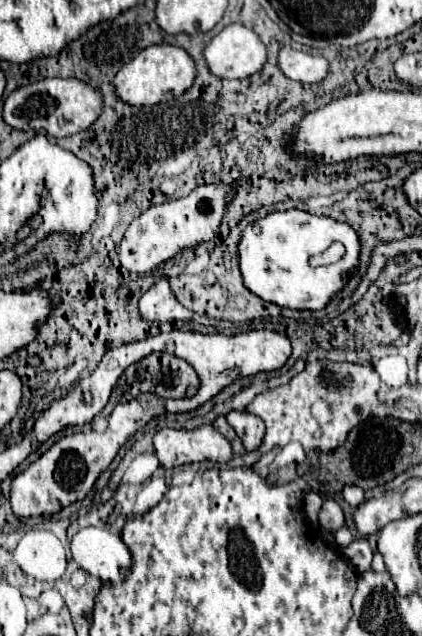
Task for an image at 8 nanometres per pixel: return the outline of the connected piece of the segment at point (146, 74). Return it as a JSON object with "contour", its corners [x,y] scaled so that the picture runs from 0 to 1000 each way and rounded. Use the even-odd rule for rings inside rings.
{"contour":[[[379,69],[379,72],[351,72],[318,94],[294,101],[270,119],[265,132],[275,151],[289,160],[308,167],[365,167],[374,160],[393,160],[431,151],[431,145],[441,145],[455,135],[460,119],[464,119],[460,97],[431,75]]]}

